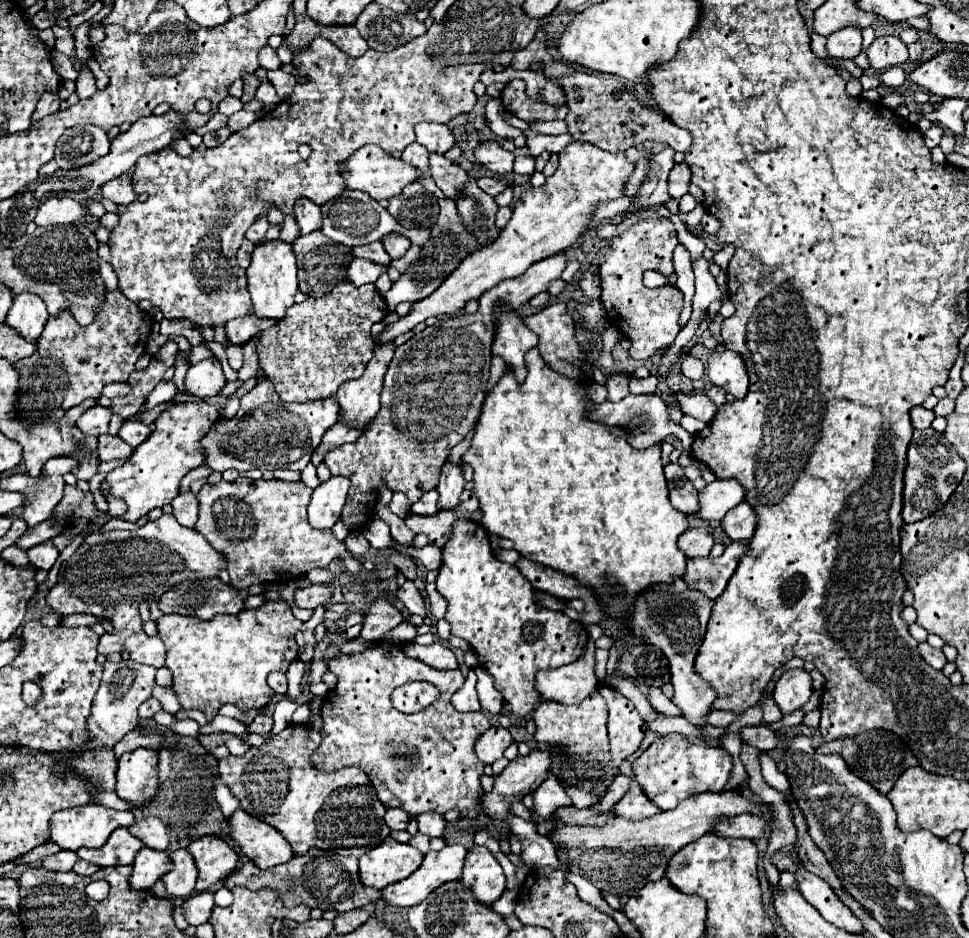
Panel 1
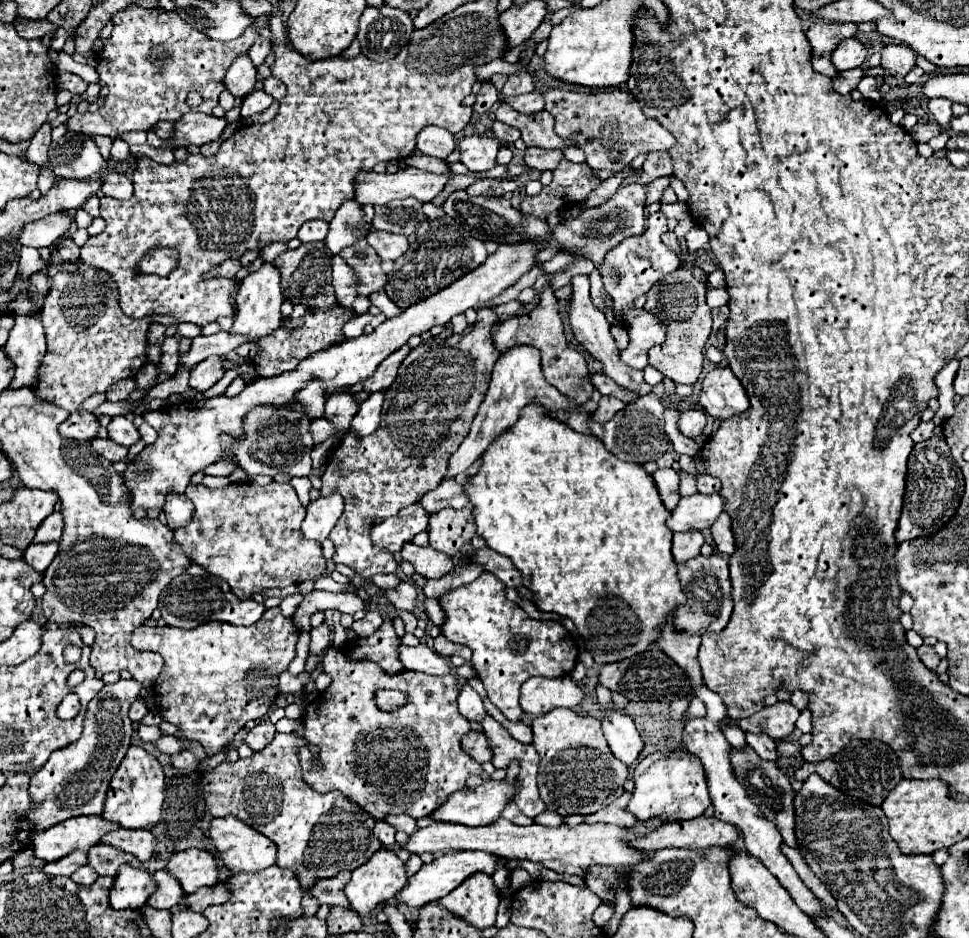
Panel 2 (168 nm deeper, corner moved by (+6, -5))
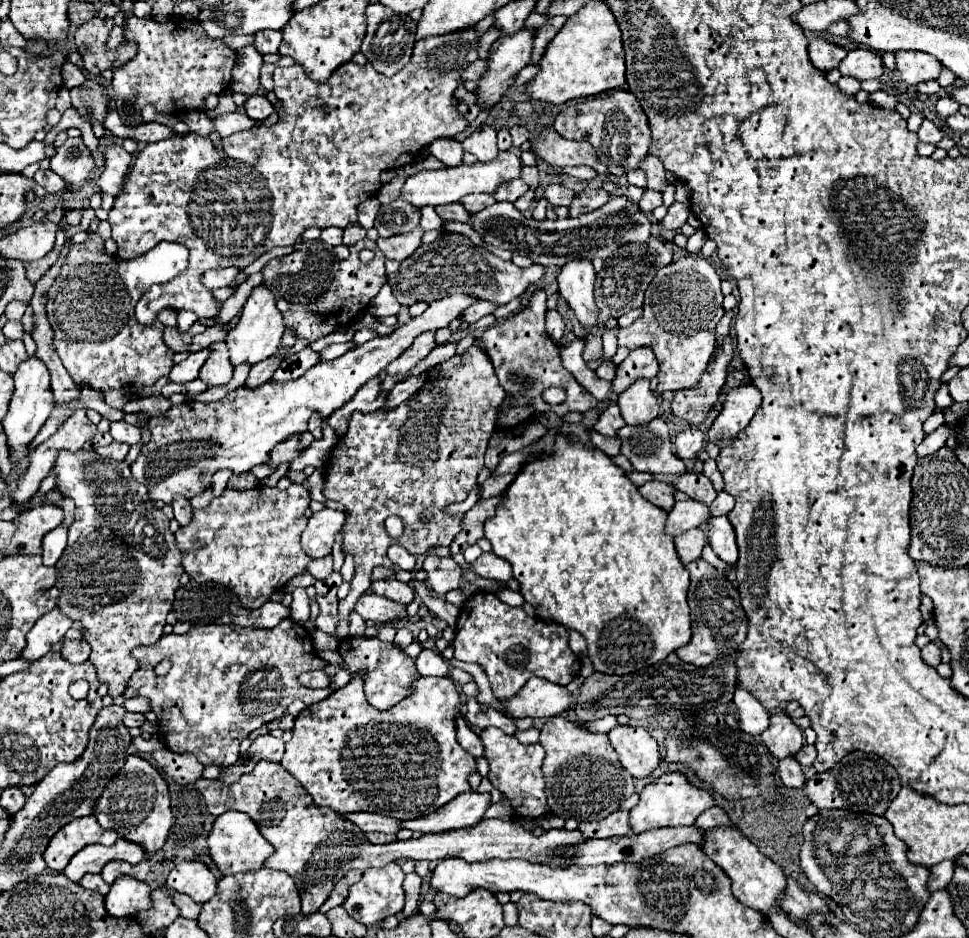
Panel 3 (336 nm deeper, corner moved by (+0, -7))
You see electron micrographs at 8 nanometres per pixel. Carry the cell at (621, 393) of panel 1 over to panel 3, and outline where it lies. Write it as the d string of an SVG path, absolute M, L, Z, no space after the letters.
M612 404L610 408L606 408L602 414L600 414L600 420L596 422L594 430L600 432L602 436L616 436L616 432L626 426L622 414L620 414L620 408L618 404Z

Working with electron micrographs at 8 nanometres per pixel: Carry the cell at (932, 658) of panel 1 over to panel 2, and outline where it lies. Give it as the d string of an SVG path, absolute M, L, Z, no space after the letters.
M922 644L922 646L918 648L918 656L920 656L920 660L924 662L924 666L926 666L926 668L930 668L930 670L936 670L936 666L938 666L940 658L938 658L938 654L934 652L934 648L932 648L932 646L926 646L926 644Z

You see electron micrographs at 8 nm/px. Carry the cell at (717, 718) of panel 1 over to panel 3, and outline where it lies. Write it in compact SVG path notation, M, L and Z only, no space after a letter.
M778 714L770 718L770 728L762 732L762 742L768 746L776 760L792 758L804 746L802 730L792 722L790 716Z

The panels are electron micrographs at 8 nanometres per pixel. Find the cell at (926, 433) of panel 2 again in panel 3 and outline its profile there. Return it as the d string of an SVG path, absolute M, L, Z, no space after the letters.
M942 424L936 432L928 434L928 436L920 442L920 446L918 446L918 450L916 450L918 456L922 458L922 456L930 456L930 454L934 454L936 450L940 450L940 448L944 446L946 438L948 438L948 426Z

